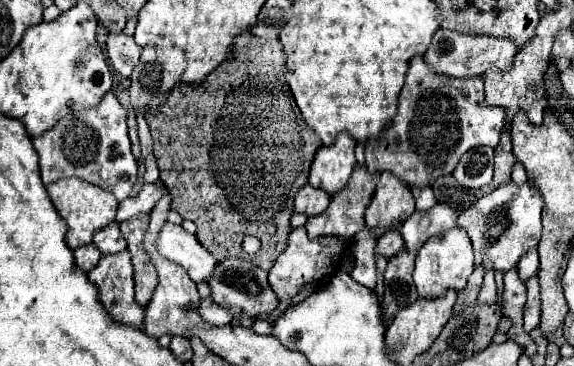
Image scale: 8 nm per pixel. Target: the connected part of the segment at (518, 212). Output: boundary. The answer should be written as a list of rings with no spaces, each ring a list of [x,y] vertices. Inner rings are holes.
[[[514,182],[498,186],[492,194],[482,196],[476,204],[472,204],[468,210],[464,210],[458,216],[458,228],[464,228],[474,244],[476,254],[476,266],[484,266],[486,270],[498,270],[508,272],[514,268],[520,258],[538,246],[542,236],[542,196],[534,186],[528,182],[518,186]]]

